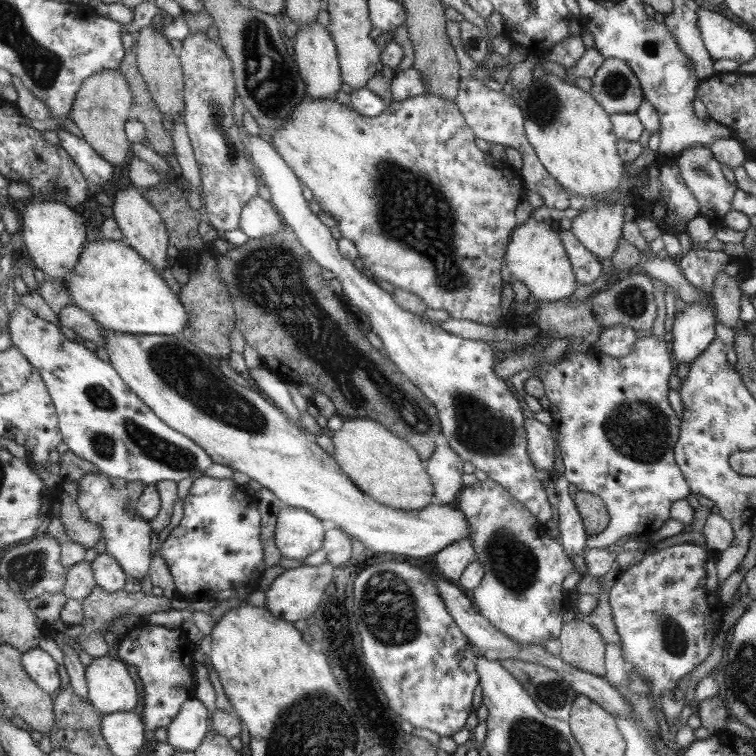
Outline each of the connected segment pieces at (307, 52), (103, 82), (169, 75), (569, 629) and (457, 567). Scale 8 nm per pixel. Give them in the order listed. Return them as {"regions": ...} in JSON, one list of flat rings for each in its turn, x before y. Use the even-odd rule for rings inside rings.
{"regions":[[[313,22,309,26,301,26,294,42,294,60,297,63,300,77,304,81,306,92,312,99,328,98,330,94,338,92,342,86,340,80,340,66,338,66,338,48,331,37,331,32,318,22]],[[118,69,104,70,83,82,69,118,80,129,82,139,87,140,104,160,116,166,124,166,130,152,130,140,124,134,124,124,133,107,131,86,123,72]],[[153,25,140,30,137,38,139,71,147,81,148,90,154,96,160,110,170,118,178,119,180,112,185,110,187,82,184,81,183,60,180,54,176,54,176,46,172,46,172,40,164,37,161,32,154,29]],[[573,619,563,623,559,636,562,650,559,656,578,670,605,677,607,641,596,627,586,619]],[[470,539,457,541,435,555,436,568,446,580,456,583,470,562,477,560,478,555,474,549]]]}

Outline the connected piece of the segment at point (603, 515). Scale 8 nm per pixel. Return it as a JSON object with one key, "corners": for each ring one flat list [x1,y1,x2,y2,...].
{"corners":[[574,491,573,499,583,517,587,536,596,537,602,534,611,520,603,499,599,495,590,494,587,491]]}

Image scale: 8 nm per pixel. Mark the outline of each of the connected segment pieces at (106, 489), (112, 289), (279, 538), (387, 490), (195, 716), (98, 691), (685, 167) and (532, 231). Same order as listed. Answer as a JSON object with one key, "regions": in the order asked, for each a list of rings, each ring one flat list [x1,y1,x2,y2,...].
{"regions":[[[103,473,85,474,78,484,77,504,88,522,100,526,102,539,106,543,106,553,110,554,128,576,141,580,148,574,150,566,150,524,142,516,130,514,127,505,131,505,125,492,114,488,112,479]],[[116,238,88,242,83,256,80,256,78,265,71,271,68,283,64,287,66,294,70,297,70,303,86,310,99,326,106,330,116,330,116,332,128,334,181,336,184,329,191,324,186,307,181,302,179,295,172,291,167,280,138,251]],[[284,507,277,516,275,546,284,558,305,559,322,548,324,524,310,511]],[[346,420,342,428,332,434,334,452,342,470,348,474,359,490,382,503,399,510,422,510,432,505,434,484,427,474,427,464,418,458,416,450,390,434,374,420]],[[194,697,184,702,179,716,166,728,166,742,176,751,195,752,209,730,208,708]],[[106,656,93,658,86,670,88,700,102,716,105,714,132,711,138,704,138,686,126,669,126,664,119,659]],[[700,144,682,150,675,156,675,160,680,167,680,173,683,175,687,186,691,188,692,194,700,202,699,215,708,218,716,229,722,227,726,212,732,210,732,198,734,198,738,187,724,177,721,162,714,158,714,154,709,146,700,146]],[[530,216,522,225,516,226,508,244,507,261,512,277,523,282,530,294,541,302,558,302,572,296,579,286,574,264,568,258,562,235,555,224,539,222]]]}

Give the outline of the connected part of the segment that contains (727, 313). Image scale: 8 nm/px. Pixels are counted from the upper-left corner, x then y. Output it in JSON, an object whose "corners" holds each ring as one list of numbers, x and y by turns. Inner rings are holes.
{"corners":[[720,273,714,278,714,288,712,288,712,298,716,304,716,317,724,326,736,330,740,321,740,290,739,283,728,276]]}

